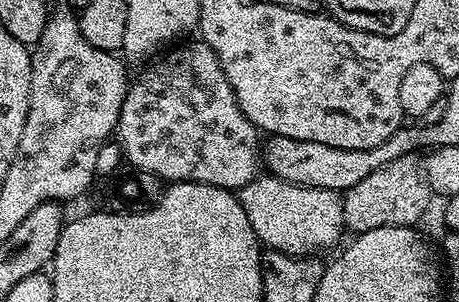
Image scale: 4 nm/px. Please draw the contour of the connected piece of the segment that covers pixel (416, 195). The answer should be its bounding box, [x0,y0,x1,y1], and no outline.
[343,157,431,235]

